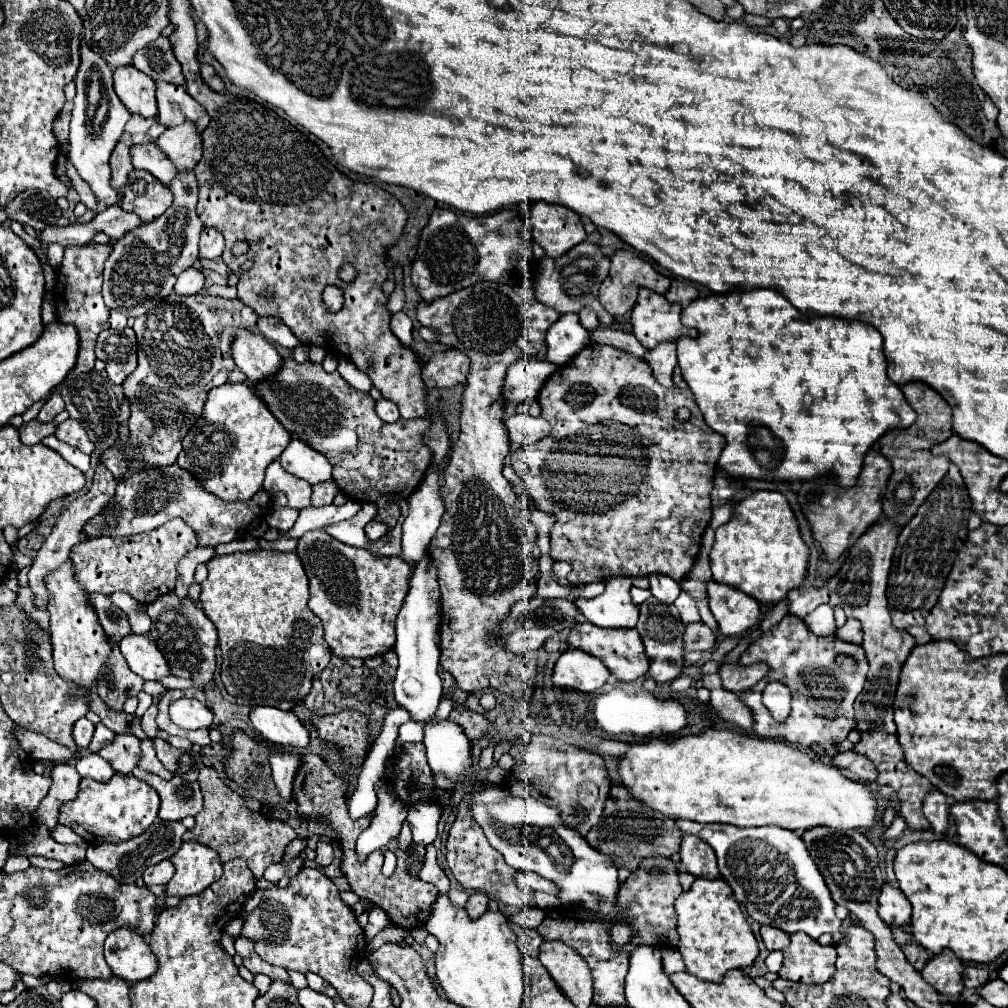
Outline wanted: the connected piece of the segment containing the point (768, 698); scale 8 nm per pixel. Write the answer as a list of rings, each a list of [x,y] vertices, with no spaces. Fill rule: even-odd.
[[[769,682],[767,688],[763,690],[763,704],[767,706],[767,710],[775,716],[775,720],[783,722],[787,718],[787,714],[791,712],[791,694],[789,688],[779,684],[779,682]]]

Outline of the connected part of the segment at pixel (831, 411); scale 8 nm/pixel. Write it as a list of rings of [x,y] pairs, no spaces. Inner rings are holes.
[[[733,290],[725,294],[711,294],[705,298],[695,300],[695,304],[689,304],[681,312],[681,320],[685,326],[697,328],[697,338],[685,338],[681,336],[677,340],[677,358],[679,368],[683,372],[683,378],[687,386],[691,388],[699,410],[703,412],[705,422],[719,434],[725,436],[727,446],[721,452],[721,458],[717,462],[719,468],[723,468],[727,474],[737,478],[763,478],[763,480],[811,480],[819,474],[825,474],[833,470],[839,476],[839,486],[853,486],[857,482],[857,476],[863,466],[863,458],[867,450],[891,428],[907,428],[915,422],[917,414],[907,404],[901,388],[889,380],[887,376],[887,360],[883,356],[883,342],[879,332],[859,320],[845,320],[835,316],[807,316],[799,312],[787,298],[783,298],[775,290]],[[805,394],[811,394],[813,402],[811,408],[803,408]]]

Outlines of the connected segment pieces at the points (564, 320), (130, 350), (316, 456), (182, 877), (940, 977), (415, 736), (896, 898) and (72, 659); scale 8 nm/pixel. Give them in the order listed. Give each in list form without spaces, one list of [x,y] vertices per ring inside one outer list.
[[[563,314],[559,316],[549,332],[547,332],[547,360],[555,366],[567,364],[575,352],[583,350],[583,344],[589,344],[591,336],[581,326],[577,314]]]
[[[133,328],[121,332],[103,330],[95,344],[95,356],[105,362],[105,372],[113,384],[123,380],[137,368],[137,340]]]
[[[293,438],[289,442],[289,446],[279,456],[279,462],[289,474],[303,478],[309,484],[331,480],[329,460],[321,452],[315,452],[309,444],[303,444],[299,438]]]
[[[183,842],[183,846],[173,854],[171,862],[175,864],[177,872],[167,884],[169,896],[193,896],[219,880],[223,874],[219,854],[199,842]]]
[[[939,952],[923,966],[921,976],[939,994],[958,1001],[964,989],[964,983],[961,980],[964,968],[965,964],[953,952]]]
[[[403,724],[399,728],[399,738],[395,742],[395,750],[405,742],[421,742],[423,740],[423,724]]]
[[[883,884],[881,896],[879,896],[879,916],[889,926],[909,926],[911,904],[899,888],[891,884]]]
[[[65,562],[63,568],[51,572],[45,578],[47,590],[51,592],[51,644],[53,644],[53,660],[55,670],[63,680],[71,680],[73,684],[95,688],[95,680],[111,656],[111,648],[105,642],[105,632],[97,620],[97,614],[87,602],[87,592],[73,580],[71,562]]]

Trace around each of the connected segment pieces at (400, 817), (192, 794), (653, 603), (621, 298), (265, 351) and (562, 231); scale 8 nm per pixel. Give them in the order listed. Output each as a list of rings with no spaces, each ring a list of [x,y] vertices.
[[[380,780],[375,785],[375,792],[378,797],[377,810],[375,810],[375,818],[371,822],[371,826],[361,832],[359,840],[357,840],[357,856],[359,860],[367,860],[370,853],[379,850],[382,846],[386,846],[393,836],[399,834],[401,824],[407,818],[407,806],[403,806],[403,802],[399,802],[393,794],[391,787],[386,780]]]
[[[135,768],[133,776],[147,782],[159,794],[161,820],[183,820],[185,816],[195,816],[203,806],[201,788],[197,782],[187,782],[181,776],[175,776],[173,780],[163,780],[141,768]]]
[[[649,598],[647,602],[643,602],[639,610],[641,610],[641,616],[639,616],[635,630],[639,632],[645,644],[645,652],[651,660],[647,676],[653,678],[655,682],[671,682],[681,674],[681,666],[683,666],[683,630],[685,626],[679,620],[679,612],[673,604],[659,604],[659,600],[655,598]]]
[[[617,250],[613,256],[611,256],[611,268],[609,268],[609,276],[607,280],[603,280],[601,288],[599,288],[599,302],[603,304],[603,308],[613,314],[613,316],[623,316],[627,314],[633,304],[635,304],[635,298],[637,298],[637,290],[641,286],[645,288],[651,288],[653,292],[659,292],[659,294],[665,294],[667,288],[669,288],[671,280],[663,274],[659,274],[655,268],[651,268],[649,262],[645,262],[643,258],[635,256],[633,252],[627,252],[627,250]]]
[[[249,330],[237,332],[231,354],[237,368],[243,370],[253,384],[269,380],[271,376],[275,376],[275,372],[279,372],[279,366],[283,364],[283,358],[275,350],[275,346],[263,336]]]
[[[534,202],[527,220],[533,228],[533,240],[551,258],[559,258],[575,244],[587,240],[581,216],[563,206]]]

